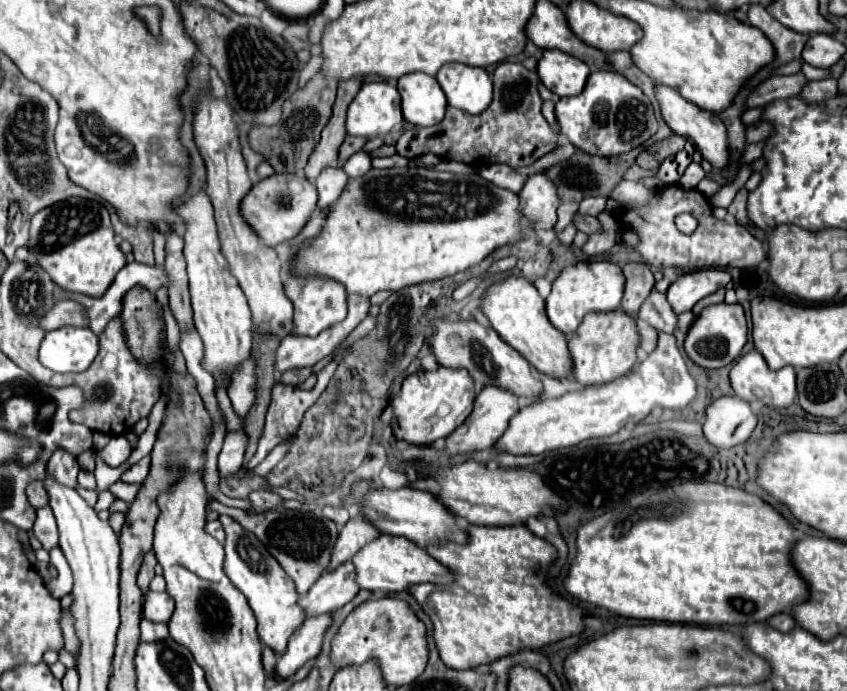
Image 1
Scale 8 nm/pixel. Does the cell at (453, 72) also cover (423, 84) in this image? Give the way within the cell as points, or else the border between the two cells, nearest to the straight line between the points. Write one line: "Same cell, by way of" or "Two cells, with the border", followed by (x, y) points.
Two cells, with the border (435, 76), (435, 78), (438, 80), (438, 83), (440, 84), (441, 90), (445, 93), (447, 99), (447, 106)

